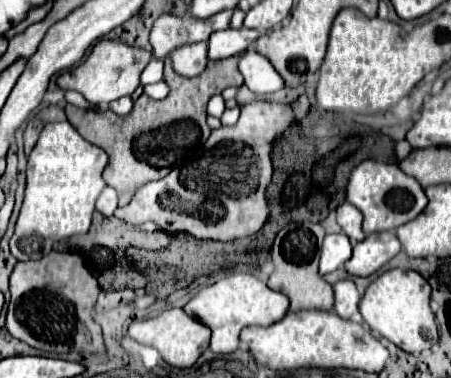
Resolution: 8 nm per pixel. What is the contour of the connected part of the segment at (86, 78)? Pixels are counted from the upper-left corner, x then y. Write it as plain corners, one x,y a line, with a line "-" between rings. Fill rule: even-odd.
101,39
95,45
95,49
91,51
91,55
87,57
85,63
81,63
73,71
63,73
63,75
57,77
57,85
61,89
79,91
93,105
111,103
111,101
117,101
117,99
121,99
125,95
133,95
133,91
141,85
139,83
141,71
147,67
151,57
153,57
151,51
145,51
141,47
133,47
133,45
125,43
125,41

